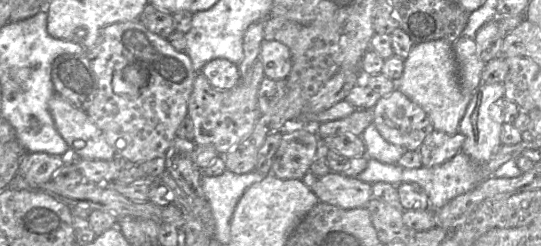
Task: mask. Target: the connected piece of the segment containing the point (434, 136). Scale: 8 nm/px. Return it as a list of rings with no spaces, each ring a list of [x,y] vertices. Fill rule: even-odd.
[[[433,130],[424,140],[419,149],[422,158],[422,167],[434,167],[452,159],[461,150],[465,136],[458,132],[448,135],[444,132]]]

